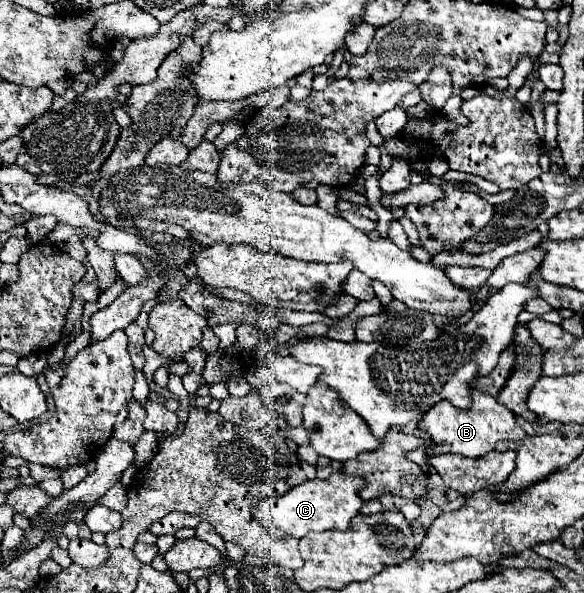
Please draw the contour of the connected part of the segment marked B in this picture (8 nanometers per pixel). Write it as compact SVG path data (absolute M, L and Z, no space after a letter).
M472 389L470 395L472 395L470 409L458 409L450 405L450 401L440 401L432 409L428 409L426 415L422 417L422 427L426 429L426 433L432 437L434 443L442 445L432 449L434 455L458 453L464 457L482 457L488 451L492 451L500 439L520 441L526 437L524 429L514 421L514 413L510 413L510 409L500 405L492 395L486 395L476 389Z

